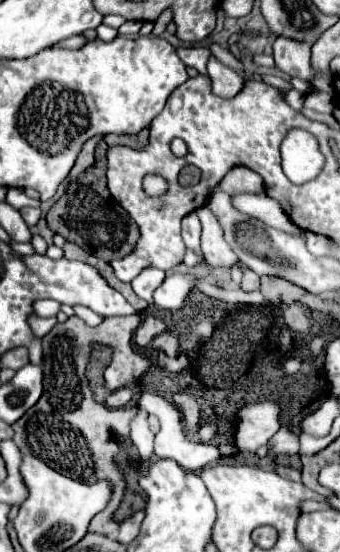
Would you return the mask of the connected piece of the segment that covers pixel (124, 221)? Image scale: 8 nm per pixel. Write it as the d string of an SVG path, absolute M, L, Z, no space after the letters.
M149 128L141 130L137 136L117 136L117 134L107 134L99 144L97 144L97 160L95 164L85 170L77 180L73 180L67 186L67 192L59 198L59 202L49 210L47 214L47 224L55 234L61 234L65 240L75 242L83 250L103 258L105 262L125 258L131 254L139 240L139 228L131 220L131 216L111 198L107 190L107 180L105 180L105 170L107 170L107 150L109 146L123 142L123 146L131 148L143 148L149 144Z

